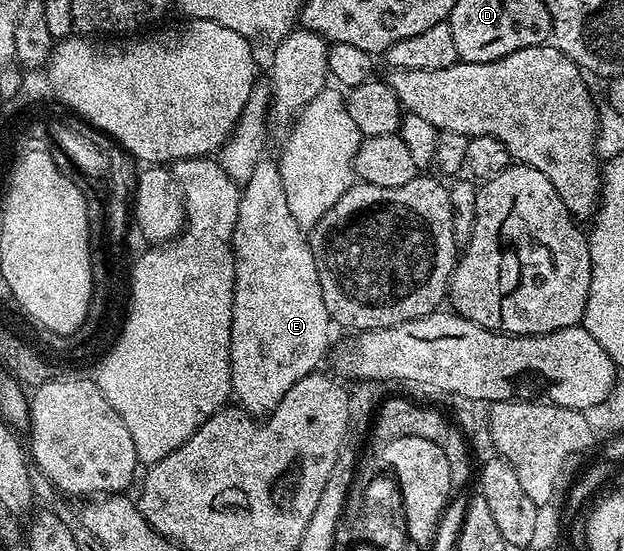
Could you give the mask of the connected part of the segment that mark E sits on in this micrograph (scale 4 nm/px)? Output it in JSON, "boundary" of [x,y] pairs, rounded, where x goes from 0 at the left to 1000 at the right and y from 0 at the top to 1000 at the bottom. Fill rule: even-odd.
{"boundary":[[[418,287],[388,338],[370,446],[378,481],[370,586],[372,715],[399,751],[421,757],[444,739],[466,701],[510,668],[534,599],[503,461],[490,421],[473,401],[460,368],[442,287]]]}

